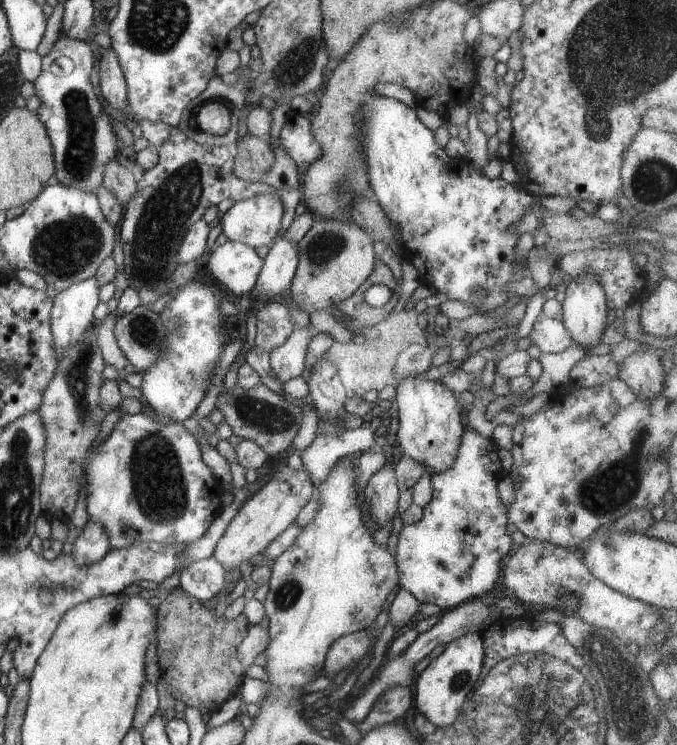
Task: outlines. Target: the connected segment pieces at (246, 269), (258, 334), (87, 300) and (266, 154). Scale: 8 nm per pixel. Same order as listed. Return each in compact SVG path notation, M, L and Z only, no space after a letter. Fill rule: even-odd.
M228 241L212 249L207 260L211 280L233 300L248 294L257 280L262 260L254 248Z
M277 301L260 305L255 312L255 318L254 346L269 353L285 342L295 326L290 319L288 309Z
M95 277L71 284L63 292L56 292L50 310L50 329L57 364L63 350L67 350L93 321L93 308L100 302Z
M246 133L236 141L237 150L233 152L233 174L250 183L261 183L263 174L271 166L273 152L267 137L253 136Z

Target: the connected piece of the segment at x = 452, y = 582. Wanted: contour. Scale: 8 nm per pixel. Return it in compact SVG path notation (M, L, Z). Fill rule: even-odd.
M464 427L453 466L445 472L429 474L430 500L422 507L421 519L414 524L403 525L397 536L394 558L399 572L398 587L411 593L418 604L430 603L445 612L498 587L499 564L507 557L512 543L505 532L507 510L497 496L500 463L495 450L499 446L493 443L476 430Z

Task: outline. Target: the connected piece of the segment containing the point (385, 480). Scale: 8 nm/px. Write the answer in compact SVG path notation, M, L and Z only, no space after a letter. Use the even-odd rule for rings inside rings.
M383 466L367 480L362 491L365 495L363 502L368 505L376 526L381 527L392 522L399 498L394 470L390 466Z

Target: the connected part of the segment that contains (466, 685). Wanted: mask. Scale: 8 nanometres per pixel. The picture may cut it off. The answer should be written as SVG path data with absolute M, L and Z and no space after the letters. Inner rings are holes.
M469 633L450 640L444 650L416 676L412 687L415 689L415 707L434 726L449 726L461 710L468 694L476 687L485 648L480 633Z

